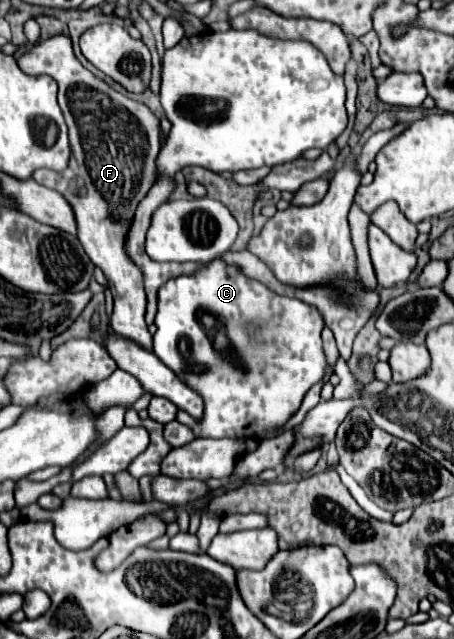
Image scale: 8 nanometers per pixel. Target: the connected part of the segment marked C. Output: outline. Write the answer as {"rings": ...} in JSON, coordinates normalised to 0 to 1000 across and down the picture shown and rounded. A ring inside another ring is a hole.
{"rings":[[[463,408],[463,415],[427,430],[401,430],[392,437],[374,437],[366,440],[352,452],[348,452],[348,490],[344,490],[344,524],[339,524],[339,552],[352,559],[352,565],[379,577],[388,584],[388,590],[396,596],[410,596],[410,603],[419,603],[419,609],[436,612],[436,618],[449,628],[449,653],[441,662],[427,662],[427,671],[441,671],[454,678],[432,678],[432,684],[524,684],[524,687],[542,687],[551,671],[559,671],[559,687],[577,690],[577,687],[595,687],[604,684],[604,678],[612,671],[621,671],[630,665],[630,659],[656,643],[674,612],[700,599],[714,590],[714,574],[718,574],[718,562],[714,562],[714,546],[709,546],[709,531],[705,531],[705,518],[714,512],[714,502],[700,490],[700,484],[656,471],[656,468],[639,468],[639,465],[621,465],[608,462],[604,455],[595,455],[586,446],[537,433],[520,418],[498,415],[489,408]],[[480,527],[493,531],[498,540],[480,540]]]}

